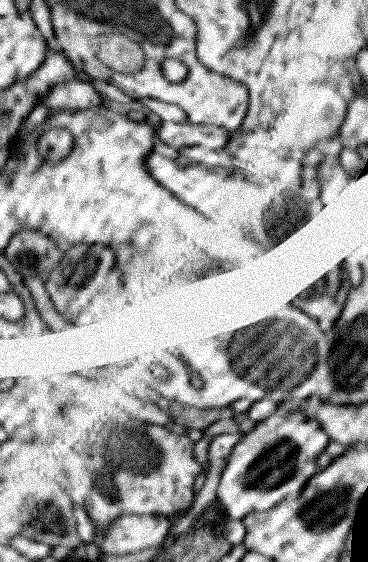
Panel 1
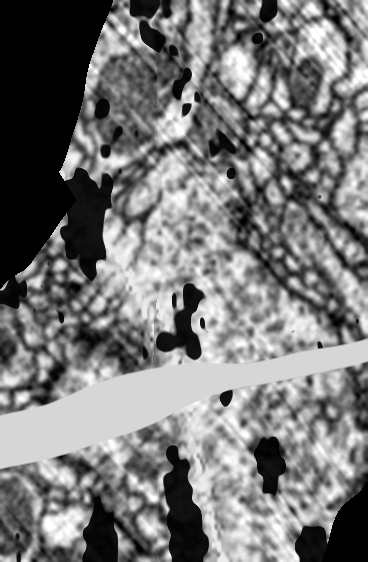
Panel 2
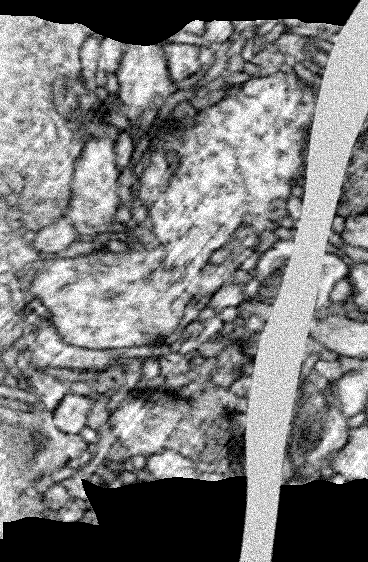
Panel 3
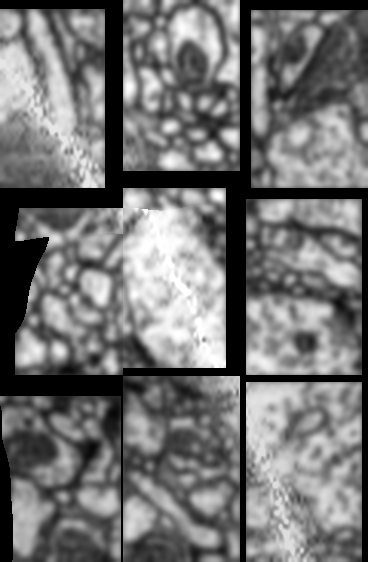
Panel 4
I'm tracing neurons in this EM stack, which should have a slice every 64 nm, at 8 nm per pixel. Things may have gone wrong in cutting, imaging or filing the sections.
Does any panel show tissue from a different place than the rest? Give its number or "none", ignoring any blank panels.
1

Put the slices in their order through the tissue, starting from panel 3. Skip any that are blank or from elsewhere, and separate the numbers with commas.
3, 4, 2

